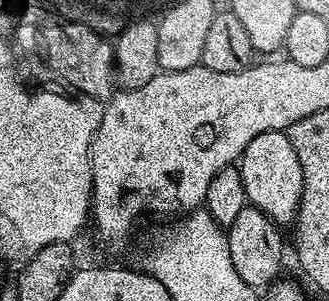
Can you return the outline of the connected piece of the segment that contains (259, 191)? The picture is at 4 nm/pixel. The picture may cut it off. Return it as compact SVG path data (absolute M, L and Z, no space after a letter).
M285 131L256 134L242 151L240 171L244 178L244 194L249 207L259 208L267 218L279 226L293 225L298 218L302 197L300 158L292 150L292 142Z

